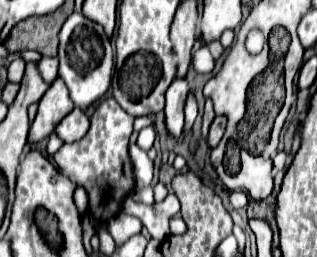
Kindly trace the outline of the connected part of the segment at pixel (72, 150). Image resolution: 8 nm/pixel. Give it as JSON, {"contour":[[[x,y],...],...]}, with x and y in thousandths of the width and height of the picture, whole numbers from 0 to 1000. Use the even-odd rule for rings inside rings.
{"contour":[[[334,381],[303,412],[303,436],[284,459],[278,521],[246,545],[202,560],[177,599],[170,630],[189,661],[202,661],[240,716],[278,739],[284,825],[303,856],[341,856],[366,840],[385,809],[385,778],[397,755],[423,739],[423,677],[404,607],[404,537],[416,521],[423,459],[379,420],[360,381]]]}

